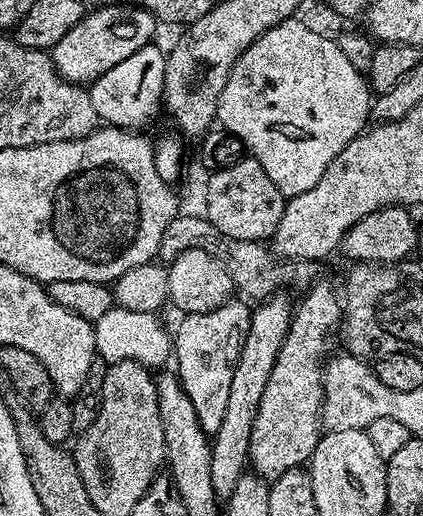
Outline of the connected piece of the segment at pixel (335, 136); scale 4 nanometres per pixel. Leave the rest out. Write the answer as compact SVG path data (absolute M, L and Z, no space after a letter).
M290 18L279 22L279 26L271 26L271 30L264 32L237 57L223 86L223 94L219 94L216 114L220 127L243 142L246 153L267 170L267 178L275 182L286 198L311 190L311 186L323 178L323 170L331 166L333 159L356 136L366 131L371 120L368 79L351 65L336 39L328 40L323 33L297 19Z

